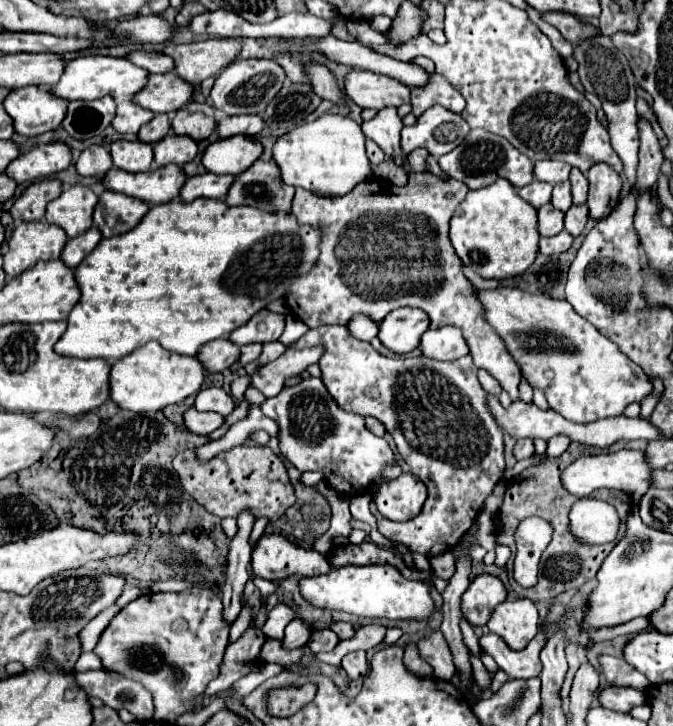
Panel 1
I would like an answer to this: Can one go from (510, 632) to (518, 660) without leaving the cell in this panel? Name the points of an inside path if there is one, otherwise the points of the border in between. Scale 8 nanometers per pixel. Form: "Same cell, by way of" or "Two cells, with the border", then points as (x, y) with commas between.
Two cells, with the border (486, 631), (501, 637), (510, 649), (521, 651), (543, 629)

